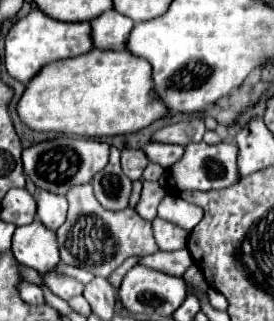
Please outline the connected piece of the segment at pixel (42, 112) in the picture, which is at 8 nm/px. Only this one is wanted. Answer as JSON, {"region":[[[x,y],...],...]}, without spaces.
{"region":[[[93,48],[87,54],[65,58],[59,62],[51,62],[45,66],[29,84],[19,100],[19,116],[33,130],[45,132],[61,132],[65,136],[83,136],[83,138],[103,138],[139,132],[149,124],[161,120],[167,114],[165,102],[153,92],[151,82],[151,66],[147,60],[131,54],[131,52],[115,52],[115,50],[99,50]]]}

